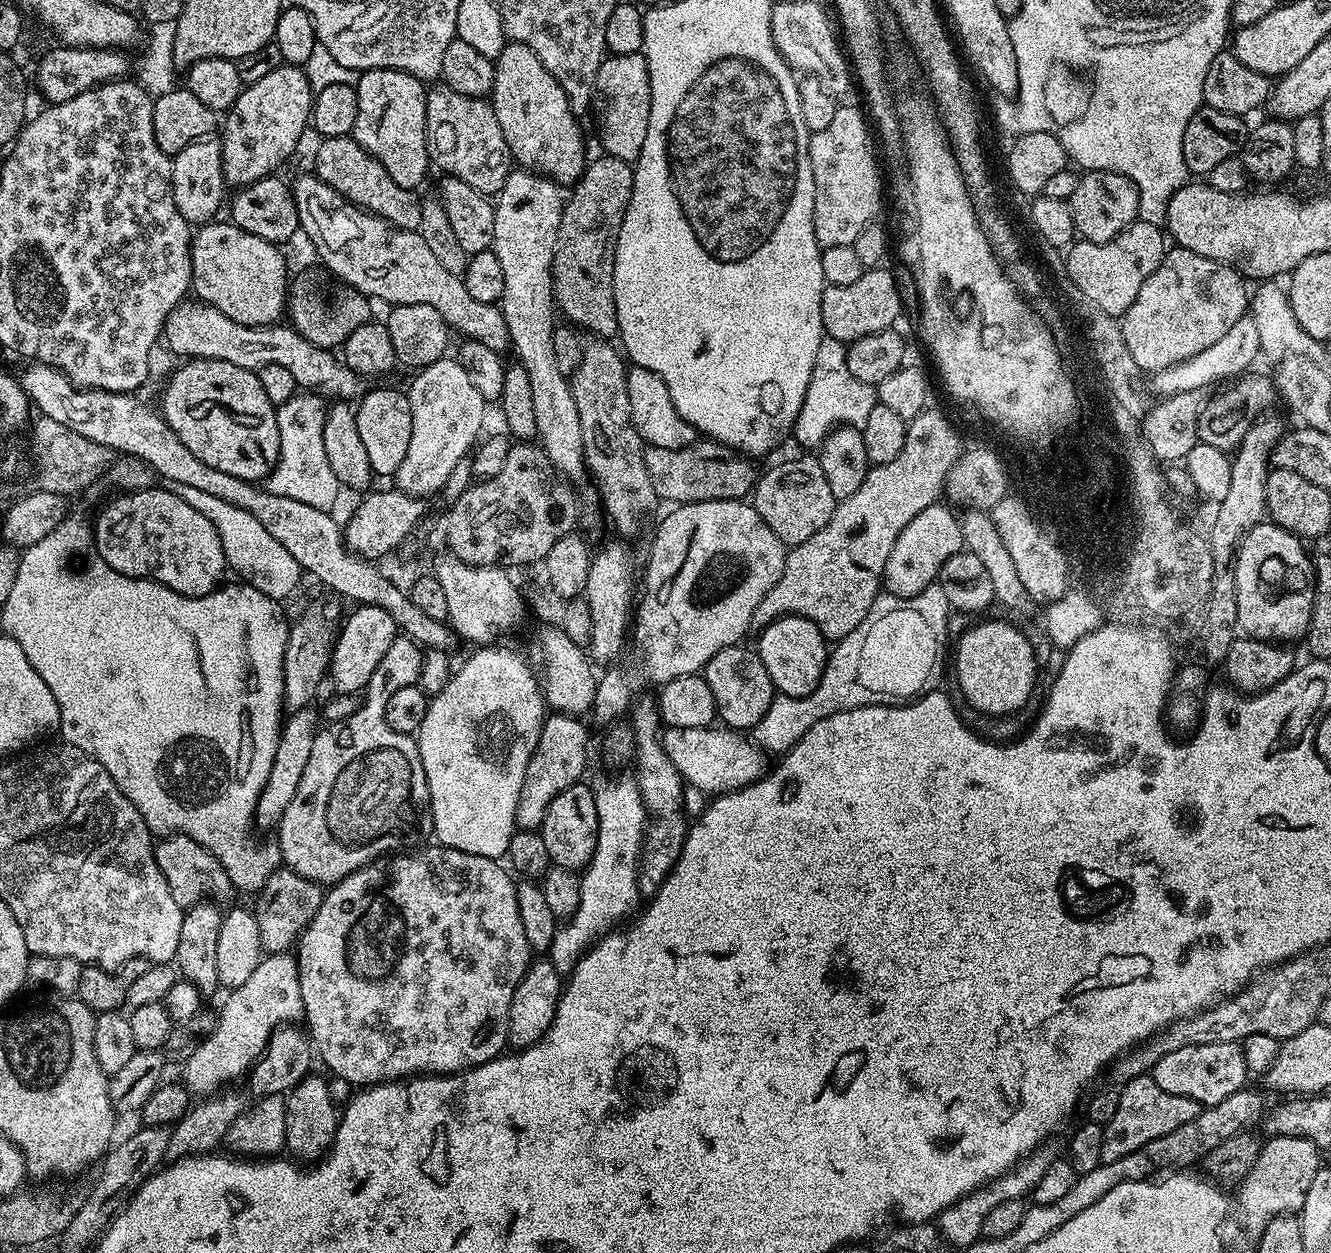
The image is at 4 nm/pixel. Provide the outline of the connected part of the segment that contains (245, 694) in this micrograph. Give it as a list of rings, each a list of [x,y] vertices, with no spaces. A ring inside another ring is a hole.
[[[69,515],[42,542],[23,549],[18,566],[18,578],[14,578],[14,587],[10,589],[10,598],[2,606],[4,612],[3,631],[12,636],[22,646],[22,654],[38,670],[42,682],[50,686],[58,702],[63,743],[73,744],[86,754],[90,754],[114,778],[118,790],[126,794],[128,801],[142,814],[146,826],[156,834],[179,834],[189,836],[208,849],[228,872],[233,885],[244,892],[259,893],[270,874],[281,867],[282,857],[279,851],[256,852],[252,845],[252,828],[256,815],[256,803],[267,784],[271,767],[274,764],[275,751],[282,727],[284,706],[283,658],[286,654],[289,634],[289,621],[284,621],[284,612],[277,601],[271,600],[262,590],[251,588],[249,584],[225,583],[202,596],[183,596],[181,592],[170,590],[165,584],[157,584],[151,578],[127,576],[114,570],[100,556],[96,549],[94,532],[82,524],[78,517]]]

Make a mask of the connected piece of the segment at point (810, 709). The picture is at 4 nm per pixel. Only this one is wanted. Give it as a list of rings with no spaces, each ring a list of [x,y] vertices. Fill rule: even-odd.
[[[839,641],[835,643],[835,646],[829,651],[822,678],[809,696],[778,694],[772,699],[770,710],[766,710],[766,714],[756,723],[754,729],[754,739],[765,753],[783,754],[804,737],[806,730],[810,730],[810,726],[822,722],[822,718],[830,718],[830,714],[835,712],[854,710],[868,704],[868,692],[860,692],[860,684],[856,684],[856,674],[852,674],[850,666],[846,668],[846,656],[850,656],[848,648],[850,648],[848,642],[846,644]],[[836,668],[838,668],[838,680],[836,680]]]

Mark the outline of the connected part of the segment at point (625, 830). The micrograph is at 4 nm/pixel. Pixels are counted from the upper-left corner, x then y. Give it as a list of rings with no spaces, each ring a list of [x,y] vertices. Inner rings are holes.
[[[635,779],[616,780],[609,788],[595,789],[596,809],[598,810],[598,830],[596,831],[596,849],[587,868],[580,876],[580,901],[578,910],[567,917],[557,927],[550,949],[550,959],[557,972],[571,973],[581,956],[592,947],[593,943],[605,935],[613,927],[615,920],[620,920],[638,901],[636,873],[640,867],[640,845],[646,831],[646,813],[640,800],[640,792],[636,789]]]

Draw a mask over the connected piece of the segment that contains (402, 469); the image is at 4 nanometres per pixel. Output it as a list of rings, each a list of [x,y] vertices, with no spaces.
[[[459,359],[439,360],[413,376],[416,377],[412,380],[412,389],[406,392],[412,407],[410,446],[406,446],[406,456],[396,470],[394,483],[407,496],[425,498],[451,478],[464,447],[484,420],[486,401],[474,382],[470,382],[470,374],[466,374]]]

